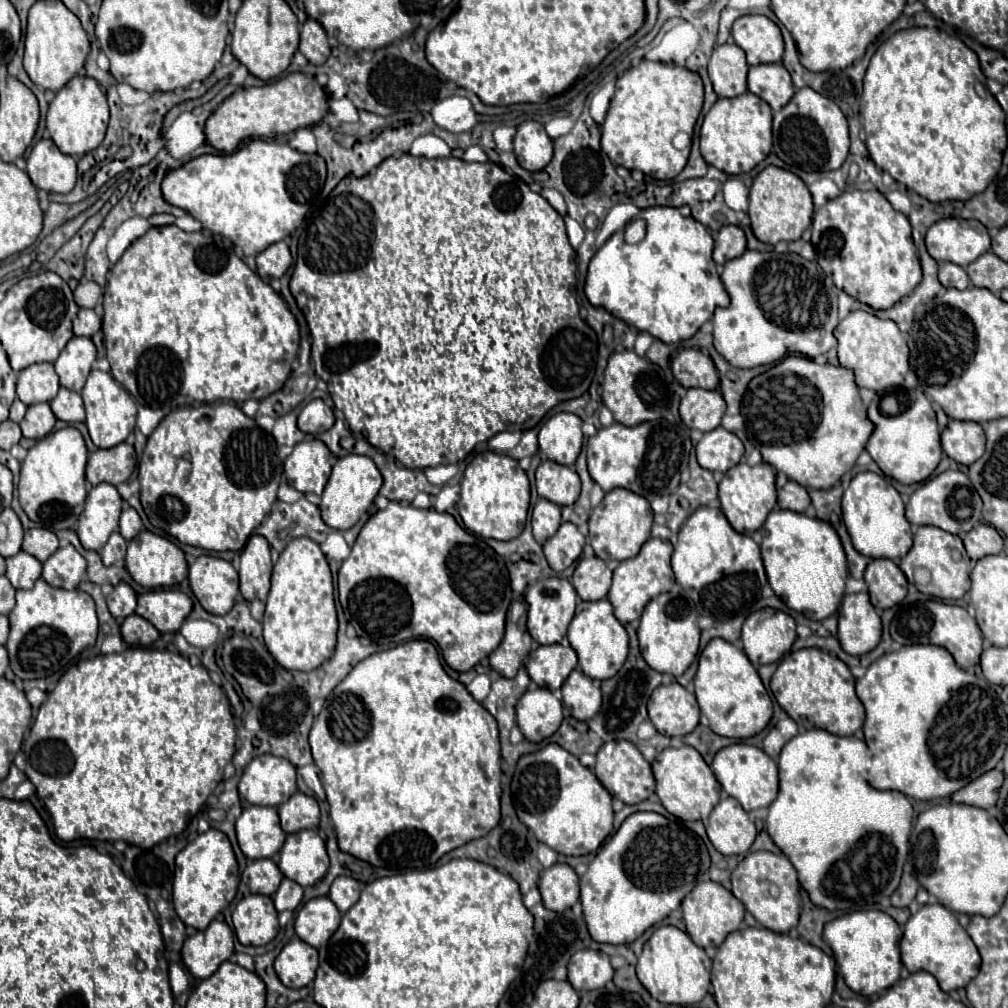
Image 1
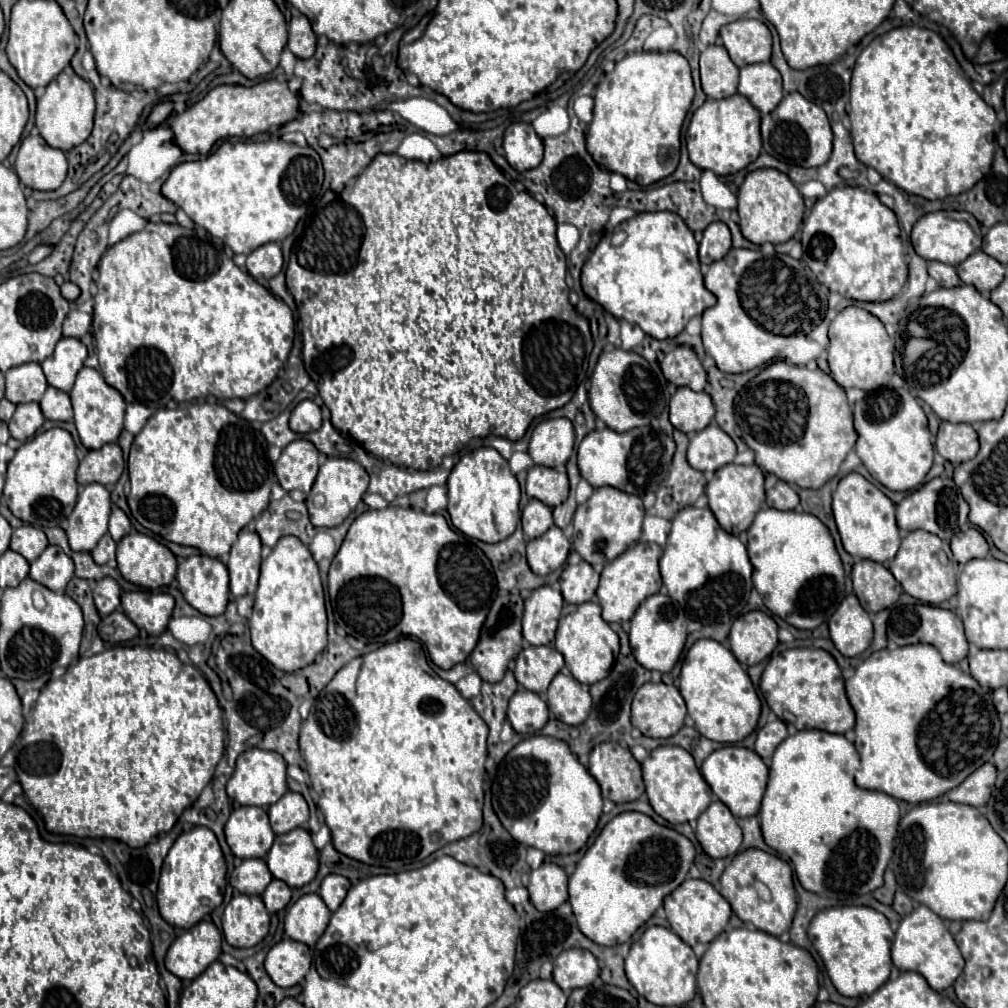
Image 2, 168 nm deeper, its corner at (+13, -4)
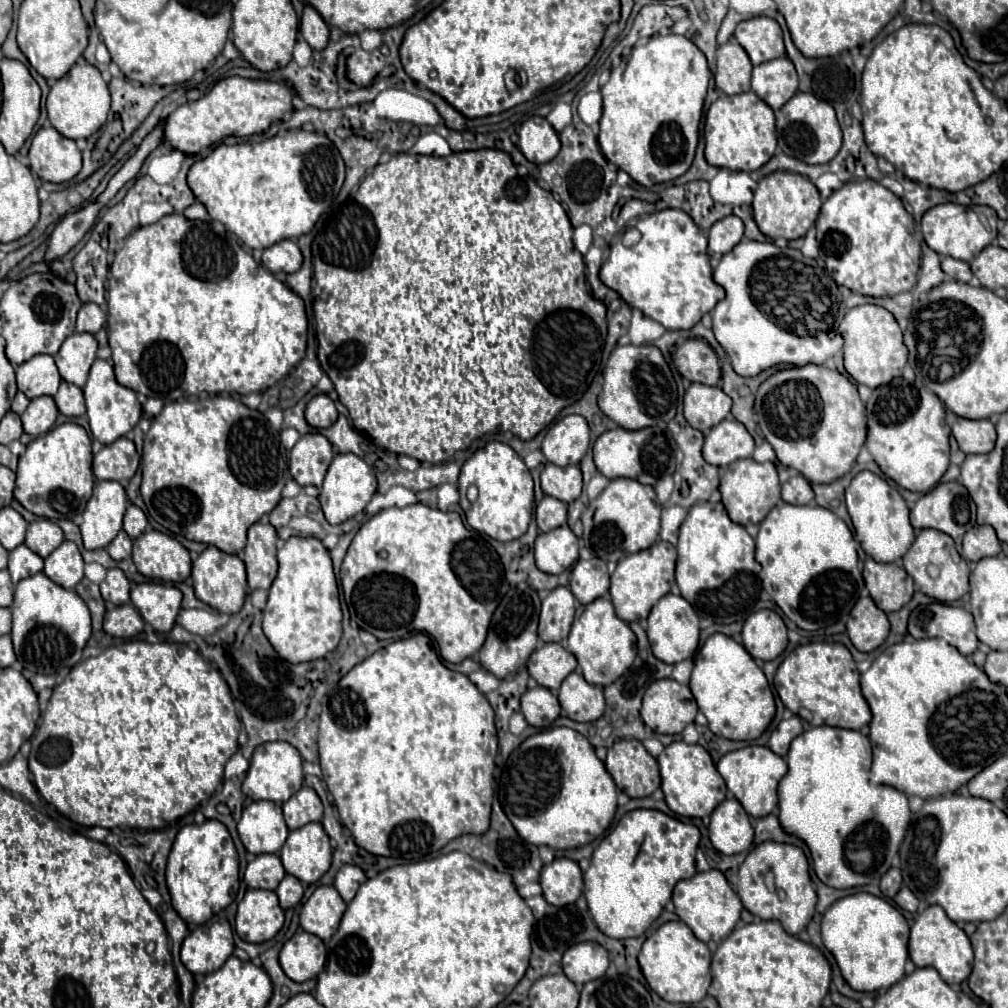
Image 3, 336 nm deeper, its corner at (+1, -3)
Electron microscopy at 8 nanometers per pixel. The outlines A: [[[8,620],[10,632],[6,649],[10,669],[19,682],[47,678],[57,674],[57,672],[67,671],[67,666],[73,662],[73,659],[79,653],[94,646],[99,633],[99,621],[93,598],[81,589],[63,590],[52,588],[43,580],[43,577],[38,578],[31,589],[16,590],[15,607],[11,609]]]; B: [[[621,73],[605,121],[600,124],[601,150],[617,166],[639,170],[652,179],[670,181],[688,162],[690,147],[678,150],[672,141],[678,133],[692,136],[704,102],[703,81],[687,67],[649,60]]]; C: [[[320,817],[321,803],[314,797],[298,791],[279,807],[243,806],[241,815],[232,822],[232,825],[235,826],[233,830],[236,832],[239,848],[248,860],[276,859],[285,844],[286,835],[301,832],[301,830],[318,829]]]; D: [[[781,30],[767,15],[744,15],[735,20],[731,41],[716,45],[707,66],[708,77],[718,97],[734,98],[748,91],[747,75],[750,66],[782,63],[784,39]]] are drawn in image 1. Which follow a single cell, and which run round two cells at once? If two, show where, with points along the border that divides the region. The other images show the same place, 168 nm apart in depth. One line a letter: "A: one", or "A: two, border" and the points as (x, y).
A: one
B: one
C: two, border (276, 807), (280, 827), (286, 834)
D: two, border (730, 41), (740, 47), (745, 60), (750, 65)

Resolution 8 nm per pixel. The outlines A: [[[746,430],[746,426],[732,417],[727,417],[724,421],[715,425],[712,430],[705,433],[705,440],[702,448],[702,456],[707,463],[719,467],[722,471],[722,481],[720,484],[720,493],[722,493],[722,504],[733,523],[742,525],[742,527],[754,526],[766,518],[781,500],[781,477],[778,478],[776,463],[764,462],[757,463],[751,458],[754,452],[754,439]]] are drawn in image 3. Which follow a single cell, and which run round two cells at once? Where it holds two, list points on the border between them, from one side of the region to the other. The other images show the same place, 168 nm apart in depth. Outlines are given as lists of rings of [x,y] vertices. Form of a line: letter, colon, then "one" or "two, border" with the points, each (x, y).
A: two, border (750, 458), (734, 460), (723, 472)

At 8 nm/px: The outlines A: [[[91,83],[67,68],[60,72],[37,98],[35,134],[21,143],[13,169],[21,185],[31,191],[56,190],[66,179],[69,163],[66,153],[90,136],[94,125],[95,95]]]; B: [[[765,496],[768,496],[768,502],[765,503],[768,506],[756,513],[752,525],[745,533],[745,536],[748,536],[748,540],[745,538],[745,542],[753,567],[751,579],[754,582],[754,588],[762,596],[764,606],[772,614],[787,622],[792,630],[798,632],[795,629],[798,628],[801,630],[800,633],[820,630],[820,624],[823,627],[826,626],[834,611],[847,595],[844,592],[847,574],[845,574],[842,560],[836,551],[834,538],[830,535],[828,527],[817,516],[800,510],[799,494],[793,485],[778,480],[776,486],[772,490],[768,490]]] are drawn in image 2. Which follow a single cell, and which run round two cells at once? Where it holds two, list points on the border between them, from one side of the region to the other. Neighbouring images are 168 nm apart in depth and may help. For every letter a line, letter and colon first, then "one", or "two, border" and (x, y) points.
A: two, border (37, 132), (49, 145), (57, 147), (65, 153)
B: two, border (766, 506), (782, 510), (799, 510)

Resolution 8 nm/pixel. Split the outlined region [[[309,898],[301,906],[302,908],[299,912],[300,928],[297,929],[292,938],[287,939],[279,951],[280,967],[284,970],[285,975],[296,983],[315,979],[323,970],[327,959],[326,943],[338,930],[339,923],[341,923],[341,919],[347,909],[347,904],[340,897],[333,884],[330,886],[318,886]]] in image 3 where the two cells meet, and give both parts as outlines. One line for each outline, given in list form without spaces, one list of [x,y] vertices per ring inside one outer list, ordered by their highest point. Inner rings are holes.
[[[333,884],[318,886],[309,898],[301,906],[299,927],[327,943],[338,930],[347,904]]]
[[[301,928],[287,939],[279,952],[280,967],[296,983],[317,978],[327,959],[326,943]]]

